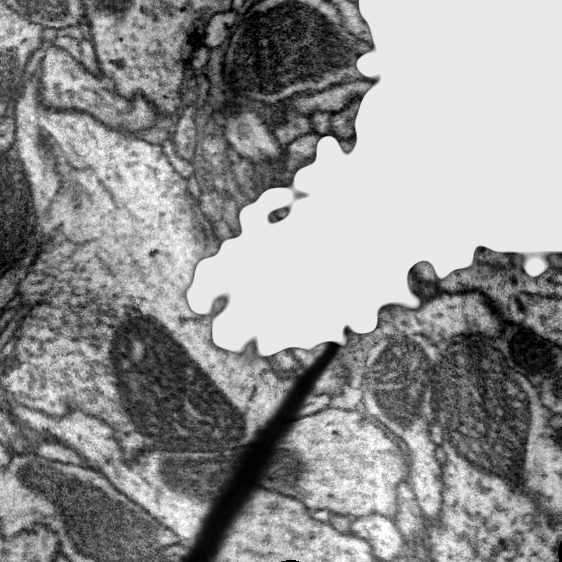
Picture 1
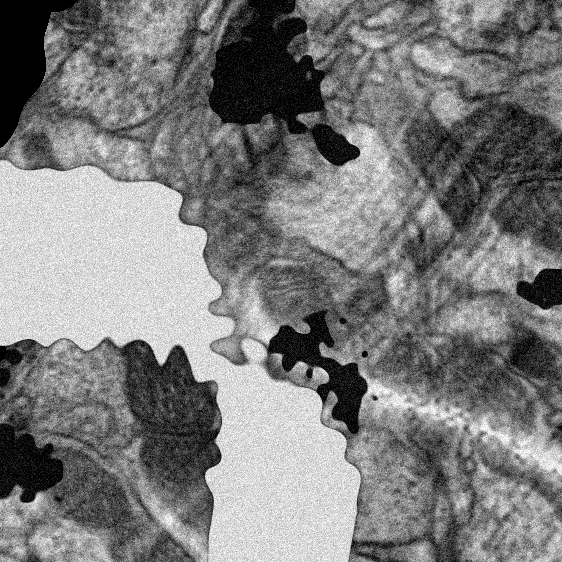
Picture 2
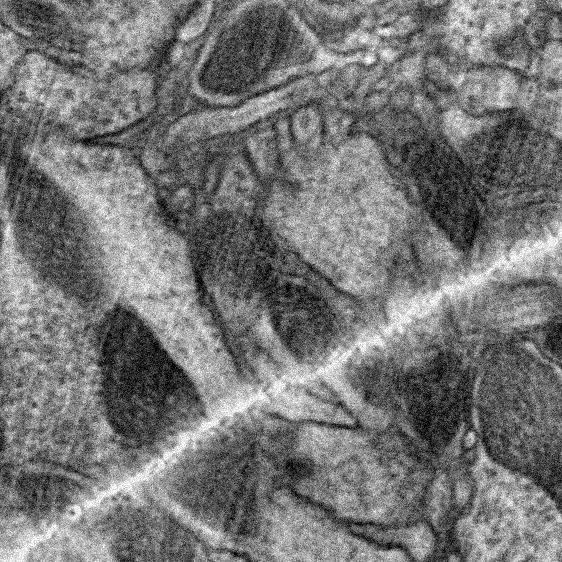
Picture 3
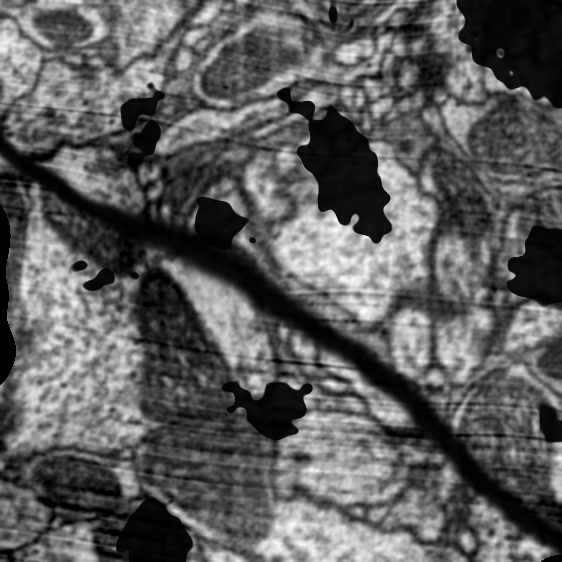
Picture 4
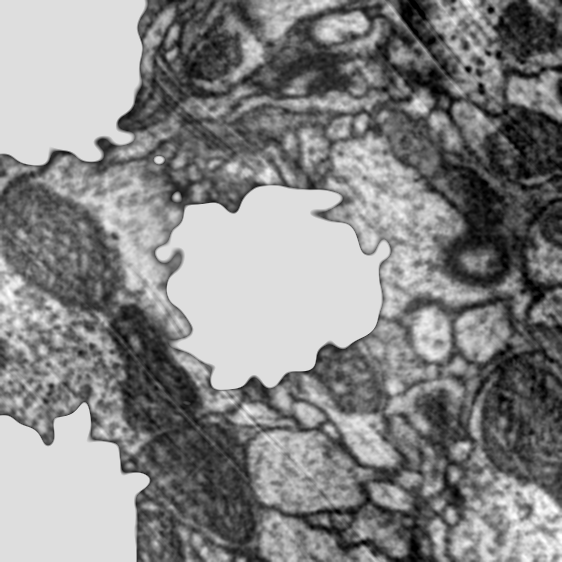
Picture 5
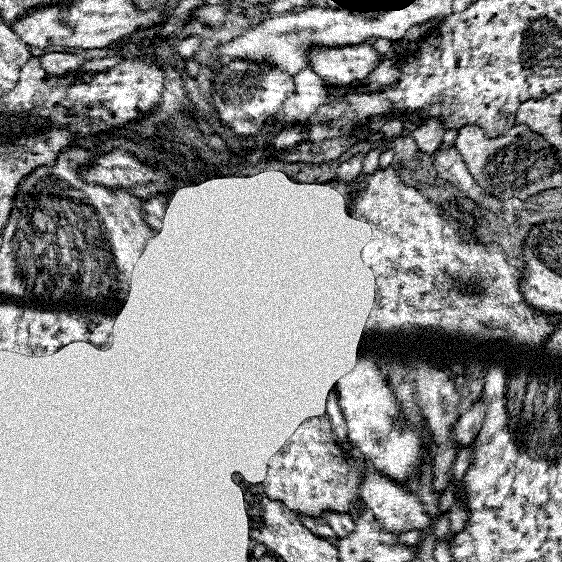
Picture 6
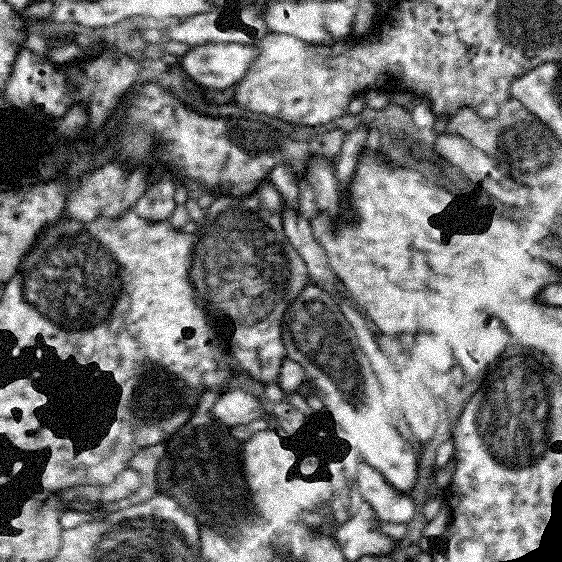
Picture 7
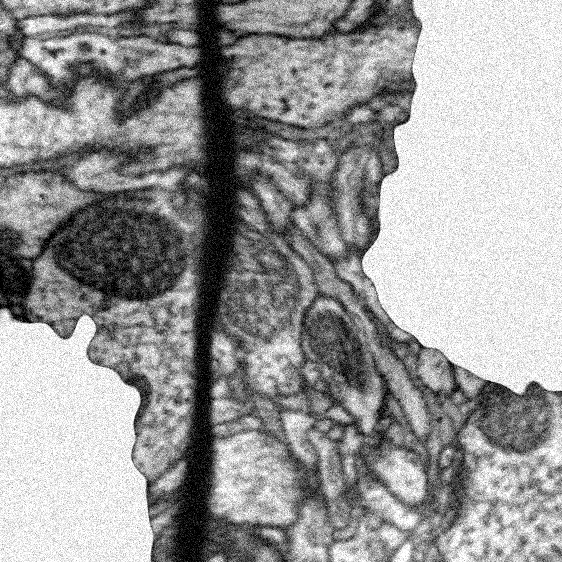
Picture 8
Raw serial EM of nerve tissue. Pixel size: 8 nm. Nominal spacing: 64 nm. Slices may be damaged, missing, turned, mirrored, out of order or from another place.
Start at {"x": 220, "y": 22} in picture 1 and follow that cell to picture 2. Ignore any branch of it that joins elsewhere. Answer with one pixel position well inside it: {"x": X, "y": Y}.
{"x": 210, "y": 16}

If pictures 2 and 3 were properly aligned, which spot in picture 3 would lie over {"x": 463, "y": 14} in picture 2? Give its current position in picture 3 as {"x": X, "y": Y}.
{"x": 474, "y": 27}

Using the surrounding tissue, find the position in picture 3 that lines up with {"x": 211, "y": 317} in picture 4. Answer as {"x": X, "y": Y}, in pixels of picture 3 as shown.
{"x": 176, "y": 345}

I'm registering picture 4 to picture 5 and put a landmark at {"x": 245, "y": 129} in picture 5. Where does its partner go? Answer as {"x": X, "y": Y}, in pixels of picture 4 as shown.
{"x": 235, "y": 157}

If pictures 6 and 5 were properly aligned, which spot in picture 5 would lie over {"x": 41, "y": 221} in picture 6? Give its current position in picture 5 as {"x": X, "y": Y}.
{"x": 28, "y": 237}

